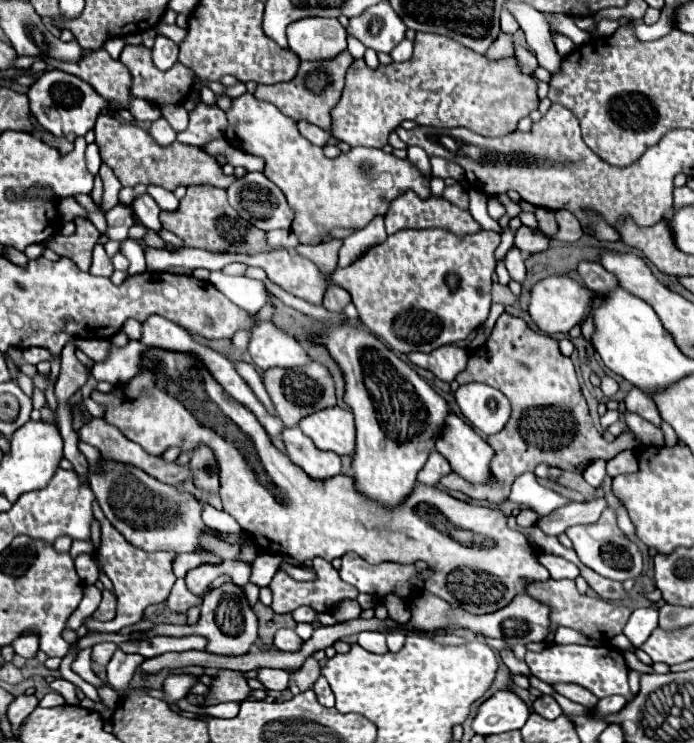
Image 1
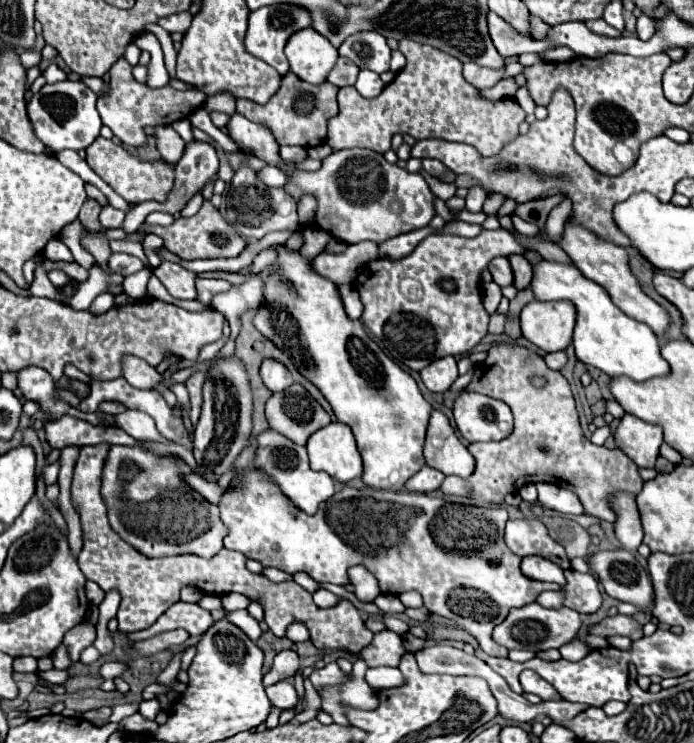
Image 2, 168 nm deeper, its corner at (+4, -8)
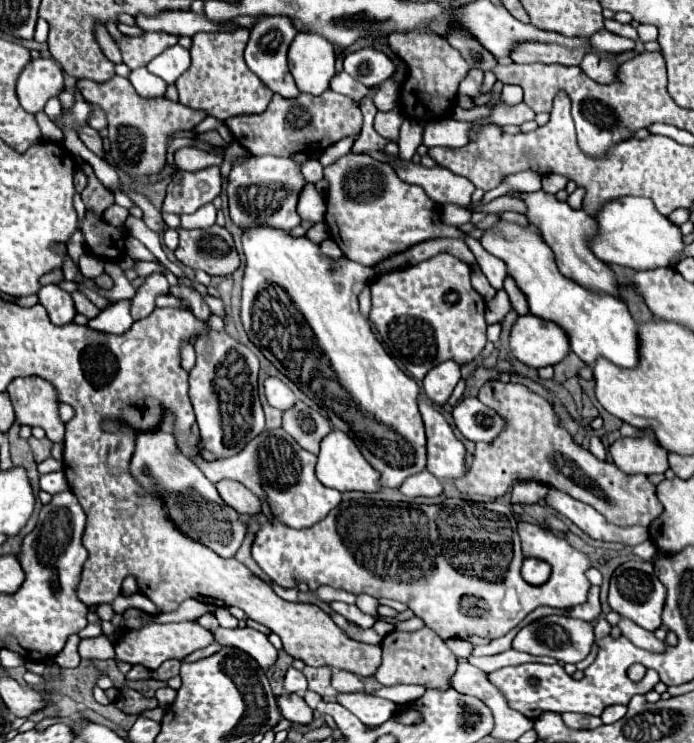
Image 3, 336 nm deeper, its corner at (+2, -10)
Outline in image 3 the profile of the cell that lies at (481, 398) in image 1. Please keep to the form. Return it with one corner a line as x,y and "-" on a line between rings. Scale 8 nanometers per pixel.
478,397
462,399
454,411
454,425
468,441
492,441
504,427
502,417
486,407

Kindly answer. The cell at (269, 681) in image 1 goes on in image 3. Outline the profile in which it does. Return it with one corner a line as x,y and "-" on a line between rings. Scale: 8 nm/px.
280,695
278,699
278,707
284,715
284,719
292,721
292,723
300,723
300,725
310,725
314,715
312,709
306,705
306,701
298,695

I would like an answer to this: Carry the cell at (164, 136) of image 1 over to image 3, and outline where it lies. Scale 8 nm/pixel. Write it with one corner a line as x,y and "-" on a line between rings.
194,147
178,149
174,159
176,159
178,169
184,169
184,171
198,171
198,169
204,169
206,165
218,165
220,167
222,161
224,161
224,157
218,157
214,153
200,151
200,149
194,149

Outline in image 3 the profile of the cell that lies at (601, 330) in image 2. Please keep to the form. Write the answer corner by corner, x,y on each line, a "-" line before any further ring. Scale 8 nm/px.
500,219
484,231
480,243
488,253
506,263
508,275
528,299
530,313
562,327
570,339
570,349
586,365
594,365
598,357
606,357
614,365
626,369
638,365
638,325
634,323
626,305
614,295
594,293
564,277
554,263
554,253
550,247
546,247
538,231

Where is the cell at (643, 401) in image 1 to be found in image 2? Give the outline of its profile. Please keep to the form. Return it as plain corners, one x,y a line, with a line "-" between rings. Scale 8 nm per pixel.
624,413
614,433
614,439
616,439
616,445
638,467
654,467
658,449
662,445
662,429
652,423
640,421
630,413

